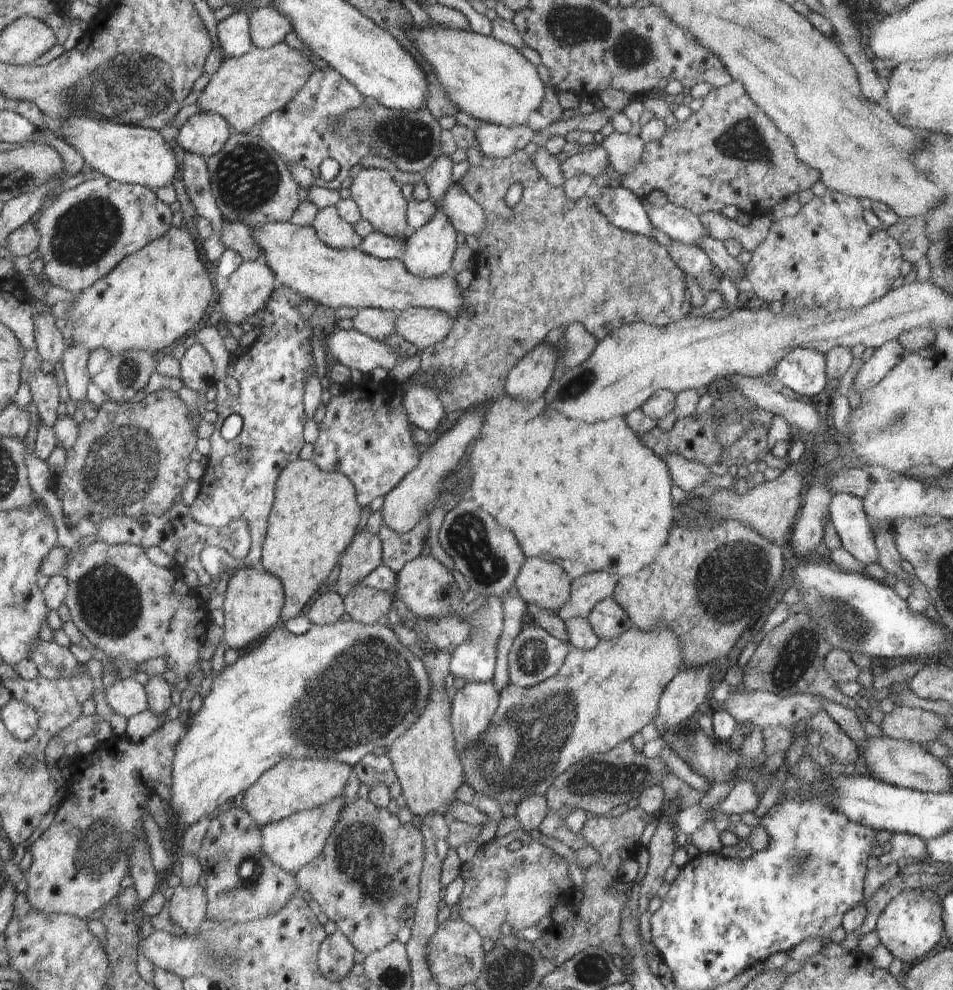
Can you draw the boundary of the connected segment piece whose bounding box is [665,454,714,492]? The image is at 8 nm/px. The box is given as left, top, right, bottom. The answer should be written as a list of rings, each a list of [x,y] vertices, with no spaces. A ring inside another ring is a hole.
[[[668,454],[665,462],[668,464],[675,485],[685,492],[701,488],[708,478],[714,477],[710,467],[694,465],[692,461],[686,460],[680,454]]]

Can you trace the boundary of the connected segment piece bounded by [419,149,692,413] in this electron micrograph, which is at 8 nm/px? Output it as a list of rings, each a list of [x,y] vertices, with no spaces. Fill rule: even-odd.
[[[518,150],[514,156],[508,156],[508,158],[494,159],[484,158],[480,166],[470,166],[468,172],[464,174],[464,177],[460,179],[460,184],[464,191],[484,210],[486,214],[487,225],[480,236],[478,236],[478,252],[473,254],[473,269],[477,274],[477,282],[473,282],[469,288],[464,290],[464,296],[462,300],[466,300],[462,312],[458,314],[458,320],[453,320],[452,330],[450,334],[435,346],[426,348],[420,353],[422,355],[422,366],[420,366],[419,372],[422,374],[436,374],[436,372],[442,372],[446,374],[446,382],[444,386],[440,386],[438,390],[433,392],[438,396],[438,400],[442,402],[444,410],[448,413],[466,412],[470,408],[486,407],[487,403],[490,404],[493,399],[503,395],[505,393],[505,386],[507,382],[508,374],[510,370],[518,364],[530,350],[534,350],[534,346],[542,344],[545,341],[547,333],[553,329],[561,328],[564,324],[582,324],[587,332],[590,332],[597,341],[602,341],[604,337],[608,336],[609,332],[624,326],[624,324],[645,323],[653,325],[654,327],[664,327],[674,322],[686,318],[692,309],[692,296],[689,289],[686,286],[685,274],[674,263],[674,260],[670,259],[670,254],[666,247],[660,245],[655,240],[650,240],[646,236],[640,236],[621,230],[610,224],[606,216],[600,214],[600,210],[596,208],[596,204],[592,198],[584,197],[582,200],[576,200],[576,202],[570,202],[564,194],[562,187],[551,186],[546,178],[538,172],[532,159],[530,159],[526,152]],[[512,184],[522,184],[522,199],[514,208],[507,206],[505,196],[508,189]]]

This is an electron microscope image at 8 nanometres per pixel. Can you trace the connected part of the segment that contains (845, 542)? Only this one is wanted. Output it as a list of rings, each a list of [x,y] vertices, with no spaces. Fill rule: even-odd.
[[[834,494],[828,506],[830,520],[842,547],[864,566],[878,562],[875,536],[864,512],[862,499],[852,494]]]

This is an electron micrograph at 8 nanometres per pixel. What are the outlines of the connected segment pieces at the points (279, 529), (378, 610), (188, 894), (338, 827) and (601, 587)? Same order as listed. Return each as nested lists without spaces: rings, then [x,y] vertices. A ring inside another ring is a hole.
[[[301,459],[290,462],[282,470],[274,488],[274,501],[267,519],[267,534],[261,553],[265,571],[278,578],[284,590],[281,623],[305,612],[312,600],[325,589],[330,573],[338,564],[340,554],[353,542],[360,522],[360,512],[354,486],[340,472],[322,472],[312,461]]]
[[[368,586],[357,587],[343,596],[344,609],[352,621],[372,625],[389,622],[392,615],[392,594],[372,590]]]
[[[180,884],[174,888],[174,894],[170,900],[169,916],[174,925],[182,928],[184,934],[191,934],[200,928],[206,915],[205,890],[196,886],[184,886]]]
[[[358,798],[346,801],[320,856],[300,869],[294,878],[297,878],[300,893],[309,892],[354,949],[368,955],[393,942],[406,925],[406,920],[412,919],[420,900],[419,881],[424,858],[423,838],[416,826],[400,824],[399,818],[387,809],[377,808],[368,799]]]
[[[592,572],[571,580],[568,602],[554,610],[564,622],[574,617],[587,618],[598,602],[612,597],[617,580],[608,572]]]

